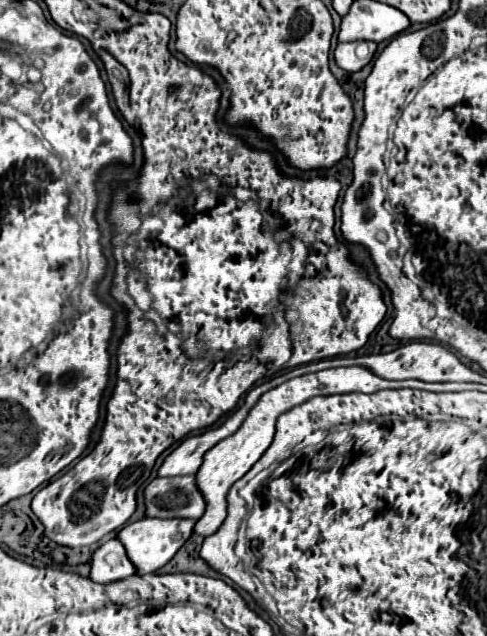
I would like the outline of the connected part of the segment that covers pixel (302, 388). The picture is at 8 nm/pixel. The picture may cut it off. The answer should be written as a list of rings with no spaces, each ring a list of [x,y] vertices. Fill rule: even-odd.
[[[351,366],[351,368],[331,368],[331,370],[323,370],[323,372],[315,372],[315,374],[305,374],[299,378],[293,378],[269,392],[265,392],[259,402],[251,408],[251,412],[247,414],[245,422],[241,424],[241,428],[231,434],[229,438],[223,438],[219,444],[215,444],[203,458],[203,464],[197,472],[197,486],[201,486],[201,492],[205,496],[207,508],[205,514],[197,520],[195,530],[201,536],[211,536],[213,532],[219,530],[219,526],[225,522],[227,516],[227,492],[229,488],[241,478],[245,476],[251,466],[263,456],[263,452],[269,448],[273,434],[275,434],[275,420],[291,410],[293,406],[303,404],[305,400],[313,398],[313,396],[325,396],[325,394],[347,394],[347,392],[363,392],[363,394],[371,394],[377,390],[385,390],[385,388],[419,388],[419,390],[433,390],[433,392],[453,392],[453,390],[461,390],[461,384],[429,384],[429,382],[421,382],[421,380],[385,380],[375,376],[373,372],[369,372],[367,368],[361,366]]]

